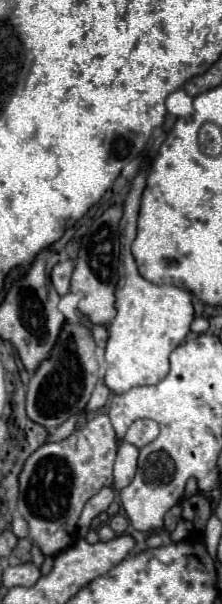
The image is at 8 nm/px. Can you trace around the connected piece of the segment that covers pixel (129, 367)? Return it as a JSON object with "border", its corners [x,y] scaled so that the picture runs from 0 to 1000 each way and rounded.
{"border":[[[653,260],[617,290],[590,300],[590,313],[554,333],[554,359],[536,369],[545,416],[536,422],[536,469],[527,469],[527,525],[491,538],[491,565],[473,578],[473,594],[491,611],[473,618],[473,634],[509,651],[563,651],[617,637],[707,637],[761,618],[761,588],[806,575],[878,525],[869,488],[842,478],[788,472],[698,472],[635,459],[608,425],[590,419],[590,402],[617,389],[617,356],[635,339],[635,323],[662,306],[662,280],[680,263]]]}

